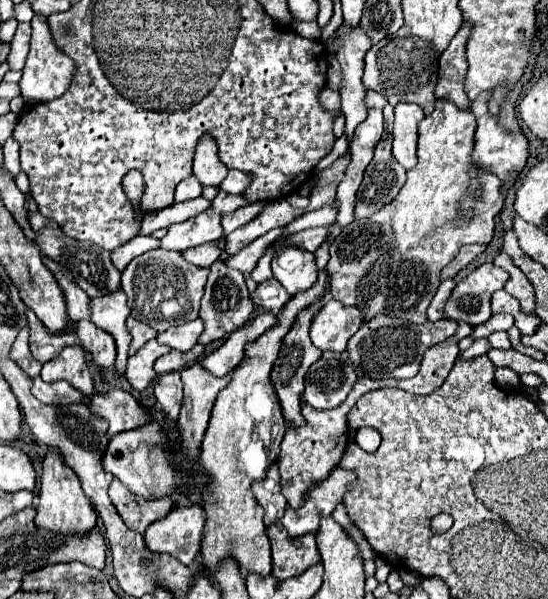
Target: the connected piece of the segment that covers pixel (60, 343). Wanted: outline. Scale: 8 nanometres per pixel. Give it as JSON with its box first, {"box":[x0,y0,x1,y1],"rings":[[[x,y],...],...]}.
{"box":[27,311,77,363],"rings":[[[27,311],[27,319],[29,319],[29,331],[31,331],[29,349],[39,363],[47,363],[55,359],[63,347],[77,343],[77,335],[73,333],[73,329],[63,335],[51,335],[47,333],[47,329],[43,329],[43,323],[39,323],[33,311]]]}

